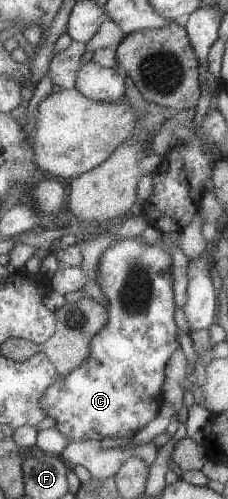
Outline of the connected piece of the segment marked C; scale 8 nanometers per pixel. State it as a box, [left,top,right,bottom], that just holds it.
[42,236,180,444]

